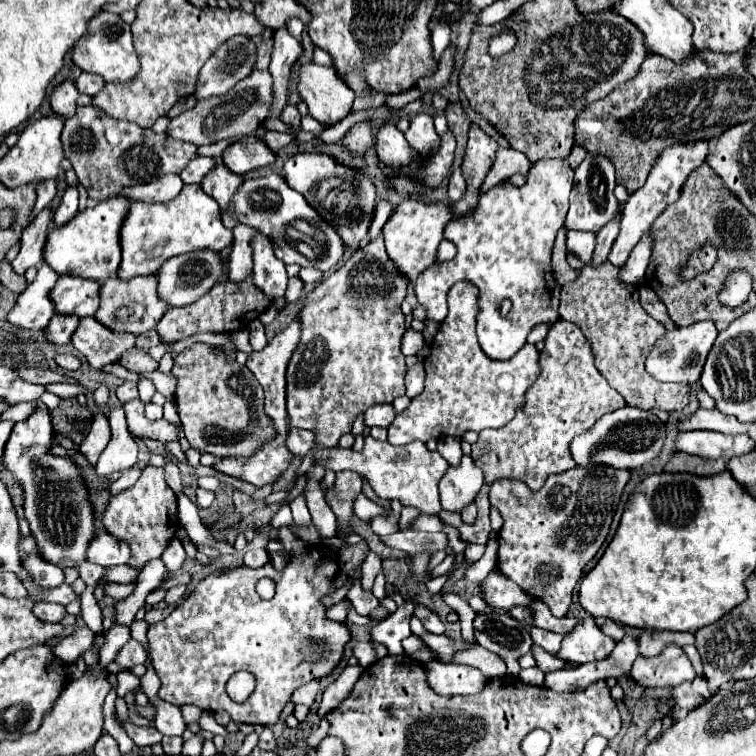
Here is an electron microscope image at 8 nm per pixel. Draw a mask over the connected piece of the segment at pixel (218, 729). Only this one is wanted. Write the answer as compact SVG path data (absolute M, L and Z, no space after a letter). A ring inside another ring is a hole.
M203 712L203 714L201 714L201 718L199 718L199 726L201 726L203 730L213 732L213 734L221 734L221 736L225 736L225 734L227 734L227 732L225 732L225 728L223 728L223 726L219 726L219 724L215 722L213 714L209 714L209 712Z

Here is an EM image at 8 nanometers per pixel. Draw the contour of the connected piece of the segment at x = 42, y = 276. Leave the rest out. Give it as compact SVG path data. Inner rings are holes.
M43 260L37 278L17 298L17 304L9 312L7 320L21 328L45 328L57 314L55 302L49 298L57 280L57 272Z

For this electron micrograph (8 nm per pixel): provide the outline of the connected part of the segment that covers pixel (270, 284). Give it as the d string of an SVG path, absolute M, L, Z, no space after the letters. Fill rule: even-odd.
M255 230L251 238L253 248L253 274L255 284L267 292L267 296L279 298L285 294L287 288L287 264L281 264L281 260L273 252L273 242L263 232Z

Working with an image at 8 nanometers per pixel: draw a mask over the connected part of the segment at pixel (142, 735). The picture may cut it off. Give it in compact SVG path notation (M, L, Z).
M117 718L123 726L123 730L127 732L127 736L137 744L137 746L153 746L157 742L163 740L163 734L155 728L155 726L147 726L147 728L141 728L141 726L135 726L131 722L123 722L121 718Z

